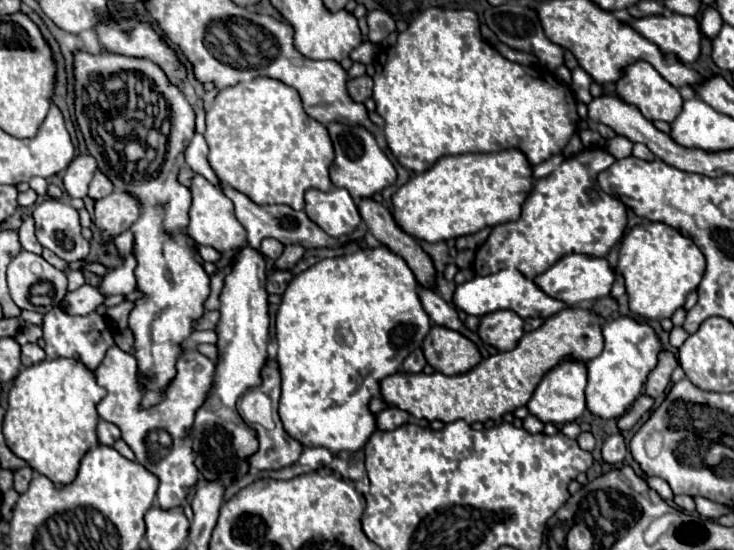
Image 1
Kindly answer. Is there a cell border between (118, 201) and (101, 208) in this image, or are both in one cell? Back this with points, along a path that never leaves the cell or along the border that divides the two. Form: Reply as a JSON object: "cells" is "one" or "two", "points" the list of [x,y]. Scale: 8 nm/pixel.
{"cells":"one","points":[[109,205]]}

